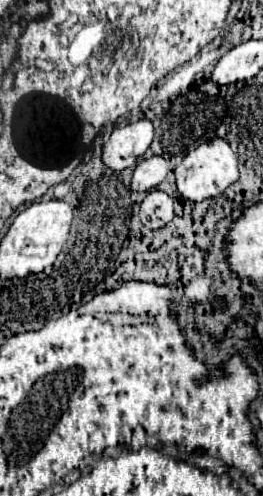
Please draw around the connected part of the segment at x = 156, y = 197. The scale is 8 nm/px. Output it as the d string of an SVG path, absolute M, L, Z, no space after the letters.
M149 191L141 203L141 223L149 229L161 229L173 219L173 197L163 191Z

